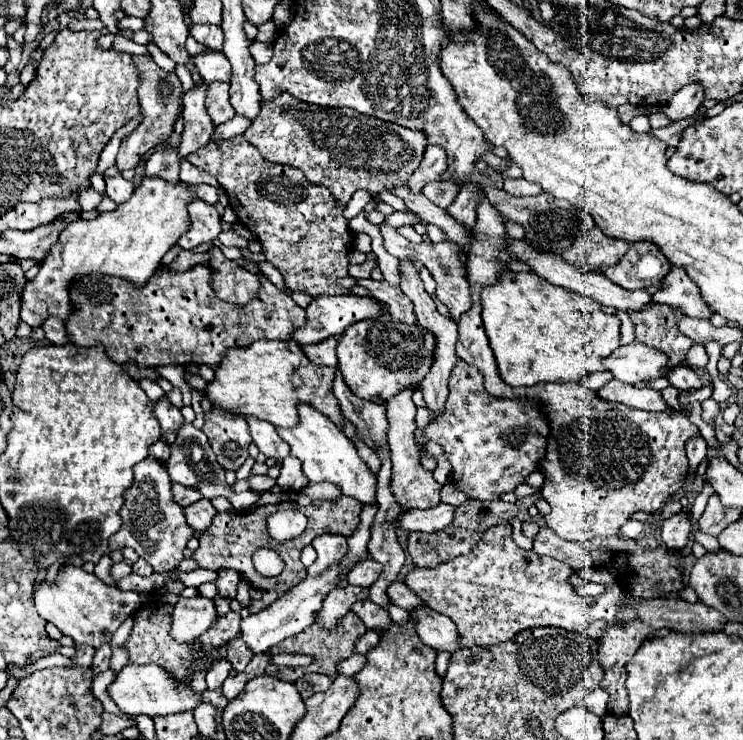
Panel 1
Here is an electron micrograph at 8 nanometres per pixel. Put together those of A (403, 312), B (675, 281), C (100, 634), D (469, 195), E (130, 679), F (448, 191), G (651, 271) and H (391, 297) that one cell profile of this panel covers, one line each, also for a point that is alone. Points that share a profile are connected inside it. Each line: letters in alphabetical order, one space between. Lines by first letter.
A H
B
C
D
E
F
G

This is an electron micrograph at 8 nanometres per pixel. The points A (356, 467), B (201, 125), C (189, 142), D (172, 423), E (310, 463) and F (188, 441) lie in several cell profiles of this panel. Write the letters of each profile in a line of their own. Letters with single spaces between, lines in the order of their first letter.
A E
B C
D
F

